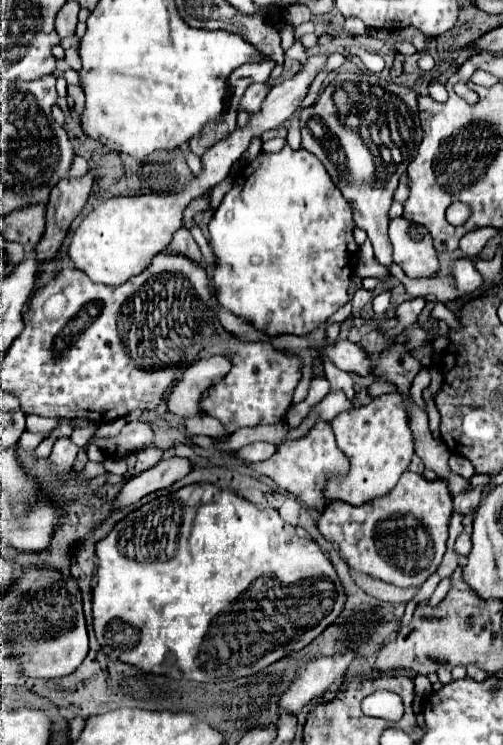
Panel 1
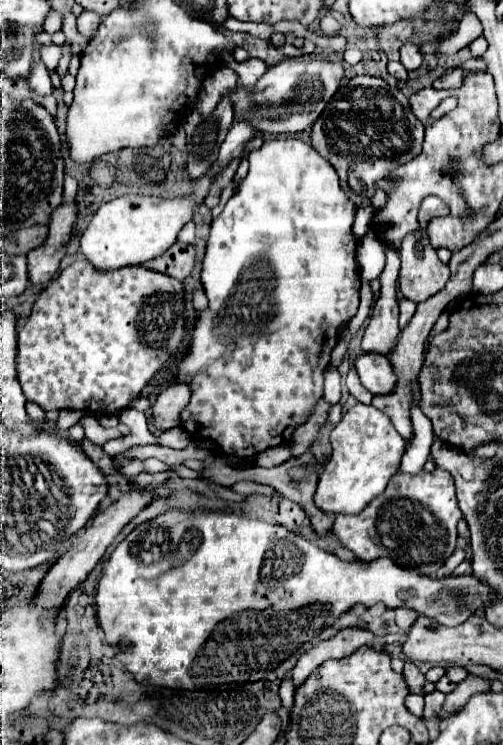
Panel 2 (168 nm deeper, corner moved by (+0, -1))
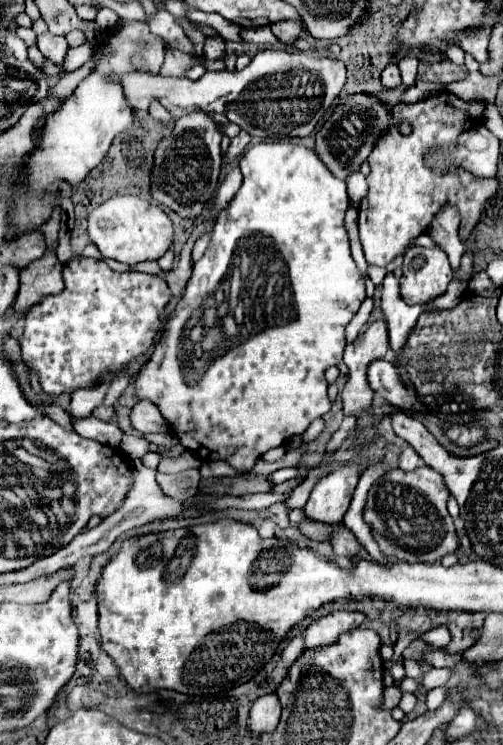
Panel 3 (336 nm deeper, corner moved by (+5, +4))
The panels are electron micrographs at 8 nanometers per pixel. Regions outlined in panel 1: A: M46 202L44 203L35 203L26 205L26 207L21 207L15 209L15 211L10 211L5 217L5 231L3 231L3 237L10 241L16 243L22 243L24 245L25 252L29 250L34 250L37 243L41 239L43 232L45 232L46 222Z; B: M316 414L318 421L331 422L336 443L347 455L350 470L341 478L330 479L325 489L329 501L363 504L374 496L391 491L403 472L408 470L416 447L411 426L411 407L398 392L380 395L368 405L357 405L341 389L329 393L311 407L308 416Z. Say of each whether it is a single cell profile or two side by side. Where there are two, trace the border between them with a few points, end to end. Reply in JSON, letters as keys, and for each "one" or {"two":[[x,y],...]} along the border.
{"A":"one","B":{"two":[[355,407],[338,413],[331,421]]}}

